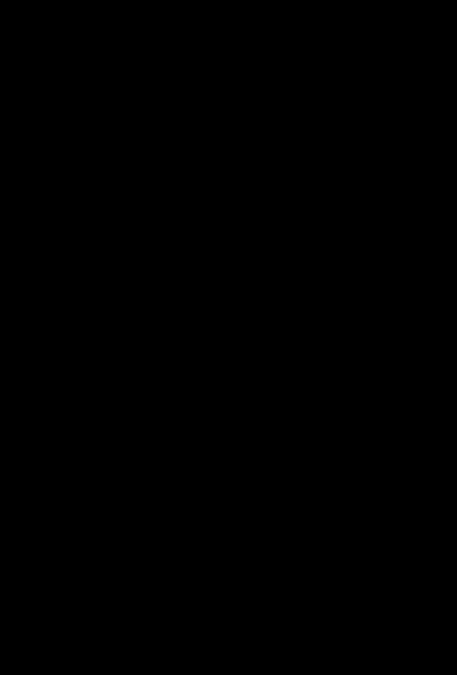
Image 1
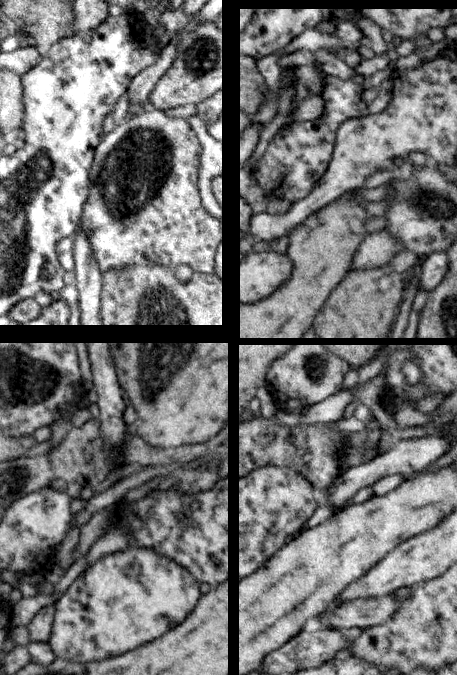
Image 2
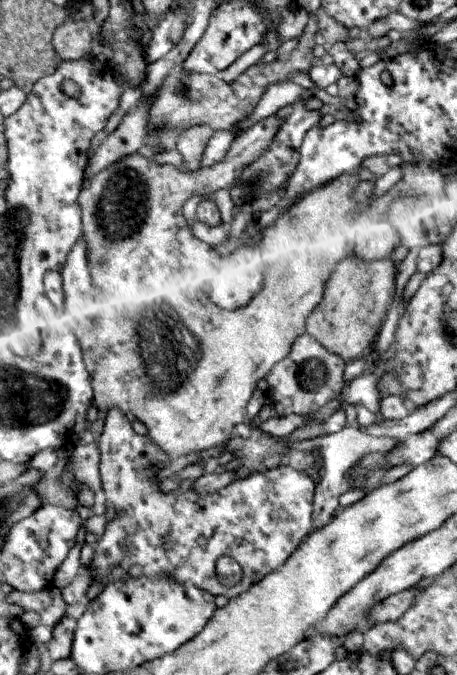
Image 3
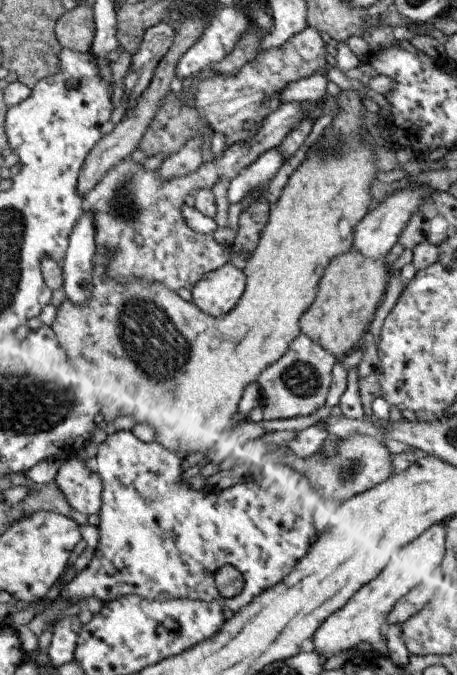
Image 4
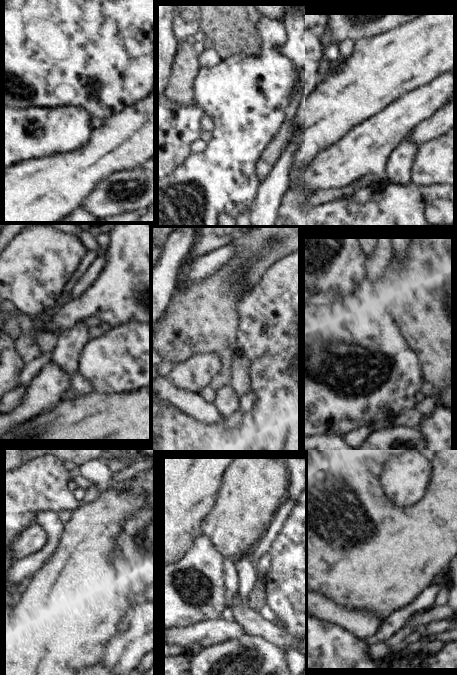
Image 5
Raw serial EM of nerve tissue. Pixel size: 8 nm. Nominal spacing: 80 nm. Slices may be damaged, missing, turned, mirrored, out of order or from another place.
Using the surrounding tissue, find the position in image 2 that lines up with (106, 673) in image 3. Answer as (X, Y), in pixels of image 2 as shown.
(88, 658)

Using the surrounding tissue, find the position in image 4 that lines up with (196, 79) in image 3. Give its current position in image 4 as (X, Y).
(197, 73)

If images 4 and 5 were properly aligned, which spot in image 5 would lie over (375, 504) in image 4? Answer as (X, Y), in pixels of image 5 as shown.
(396, 40)

